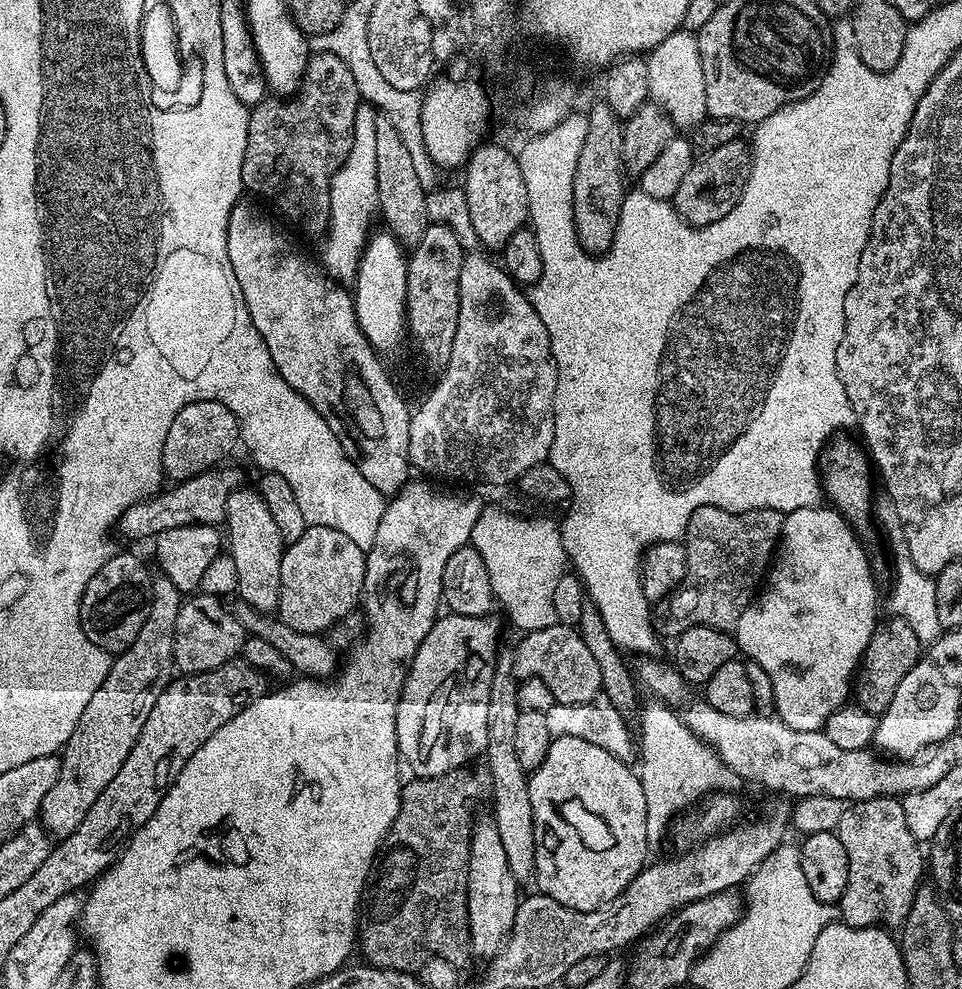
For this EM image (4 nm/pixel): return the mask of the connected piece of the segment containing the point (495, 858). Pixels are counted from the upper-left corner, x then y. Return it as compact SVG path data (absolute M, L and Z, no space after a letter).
M477 819L472 826L467 893L469 934L473 957L491 958L500 953L500 947L508 939L514 926L514 914L518 903L516 888L518 888L518 882L506 862L506 850L502 847L502 838L498 838L495 823L491 819Z

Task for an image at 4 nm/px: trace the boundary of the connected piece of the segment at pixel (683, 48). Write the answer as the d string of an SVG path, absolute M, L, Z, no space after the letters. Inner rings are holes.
M678 30L670 34L658 46L647 53L650 70L648 94L651 103L660 107L671 118L677 130L691 130L709 119L706 110L706 88L702 78L702 64L698 42L690 32Z

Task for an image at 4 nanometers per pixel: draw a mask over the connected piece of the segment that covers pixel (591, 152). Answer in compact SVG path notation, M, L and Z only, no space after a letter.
M597 102L592 109L587 109L586 115L586 138L582 142L582 151L578 153L578 166L574 166L574 226L583 248L608 250L612 247L618 214L626 195L622 158L624 126L621 117L616 116L614 110L603 102Z

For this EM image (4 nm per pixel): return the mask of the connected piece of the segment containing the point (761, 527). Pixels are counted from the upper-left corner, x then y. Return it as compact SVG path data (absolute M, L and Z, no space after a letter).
M702 506L694 510L688 519L688 530L682 537L684 549L688 551L688 573L684 576L683 584L672 593L666 604L669 626L676 628L677 633L694 626L735 629L738 618L742 618L742 610L746 610L746 606L752 603L774 559L784 517L785 513L769 508L731 512L718 506Z

